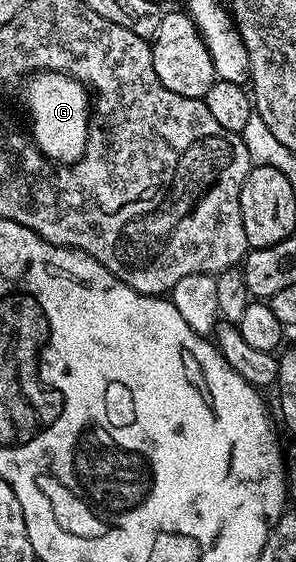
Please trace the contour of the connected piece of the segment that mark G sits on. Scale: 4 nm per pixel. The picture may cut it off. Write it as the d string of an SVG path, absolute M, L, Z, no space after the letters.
M57 70L33 73L24 84L24 102L28 105L29 116L32 117L32 130L30 129L32 141L53 164L77 162L86 152L88 139L90 117L88 87L69 74L60 74Z

